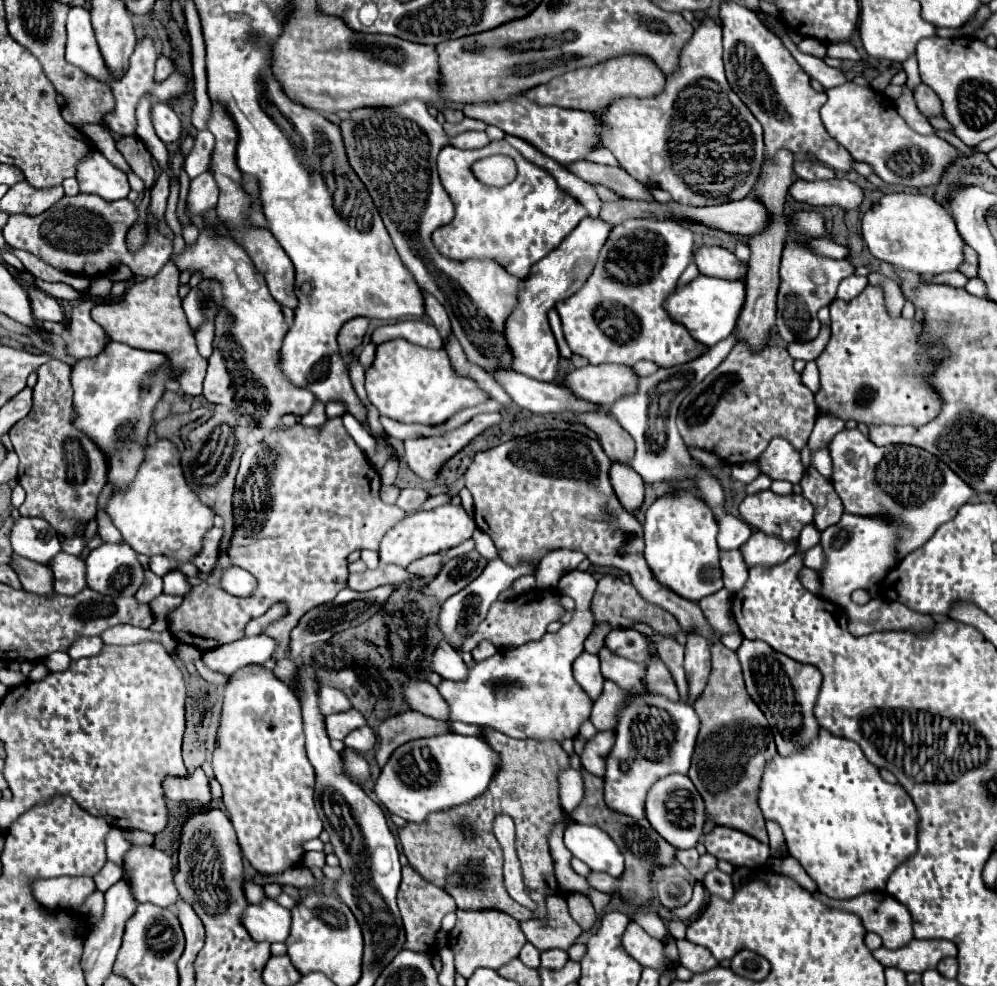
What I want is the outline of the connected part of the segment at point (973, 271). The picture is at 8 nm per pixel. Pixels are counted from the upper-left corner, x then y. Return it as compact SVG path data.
M969 246L964 247L964 263L960 265L958 269L960 273L964 273L968 279L972 279L974 275L977 275L978 271L978 255L976 251L970 249Z

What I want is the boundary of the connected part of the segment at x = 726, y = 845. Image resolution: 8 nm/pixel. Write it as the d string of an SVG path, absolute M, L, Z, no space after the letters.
M714 827L704 837L706 851L716 859L724 859L734 867L760 867L768 863L768 845L728 827Z

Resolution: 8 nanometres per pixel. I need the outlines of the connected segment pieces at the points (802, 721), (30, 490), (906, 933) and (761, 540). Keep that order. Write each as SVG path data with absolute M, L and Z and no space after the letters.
M748 639L742 641L738 657L742 663L748 695L766 715L778 753L788 755L804 747L804 743L810 743L818 731L816 717L812 713L822 685L822 673L818 668L794 661L782 653L776 653L772 647L768 647L768 643Z
M50 359L36 373L38 383L34 387L32 411L10 431L12 445L20 457L18 483L26 491L20 515L42 517L58 533L70 535L74 523L96 517L98 493L108 479L108 463L104 451L74 427L70 367L58 359Z
M814 893L814 897L830 907L856 913L864 927L876 927L876 933L882 937L886 949L904 947L914 937L908 909L888 893L864 893L848 901L834 901L822 893Z
M756 531L748 539L748 543L744 543L744 547L742 547L744 561L748 567L754 567L754 565L770 567L770 565L790 559L792 555L796 555L796 551L798 551L798 541L788 543L776 535L766 535L762 531Z

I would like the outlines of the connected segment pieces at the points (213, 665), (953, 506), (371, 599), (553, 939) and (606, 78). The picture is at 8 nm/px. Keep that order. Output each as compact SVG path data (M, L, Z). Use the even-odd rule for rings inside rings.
M258 635L258 637L248 637L242 641L230 643L228 647L220 647L214 653L210 651L202 659L214 671L234 673L240 667L268 661L274 649L276 649L276 643L272 643L272 639L268 639L266 635L264 637Z
M844 429L830 441L828 449L832 457L832 485L838 497L842 499L846 513L860 517L884 517L884 519L896 517L898 535L900 535L896 539L896 555L900 559L922 547L942 523L950 521L958 513L960 505L976 497L976 491L972 493L972 489L958 475L954 475L954 471L948 465L944 465L938 457L930 455L920 447L912 445L876 447L866 435L860 433L860 429Z
M382 585L382 587L376 587L372 591L364 591L364 593L358 593L358 591L352 591L352 589L342 589L332 601L308 611L300 623L292 629L292 639L290 639L290 655L294 659L298 659L298 653L310 645L310 643L318 643L318 641L328 641L334 633L338 631L344 631L348 627L356 627L360 623L364 623L366 619L370 619L384 603L384 599L390 597L390 591L394 591L394 587L390 585Z
M562 895L546 897L546 917L520 921L520 929L538 951L546 949L570 949L570 945L580 937L580 925L570 917L566 901Z
M620 55L612 57L604 63L592 65L592 67L580 67L576 71L568 71L566 75L560 75L546 83L544 87L534 87L528 95L530 101L538 105L558 105L568 109L580 109L596 113L598 109L608 107L608 103L616 97L654 97L664 89L666 77L656 67L656 63L650 57L644 55Z

